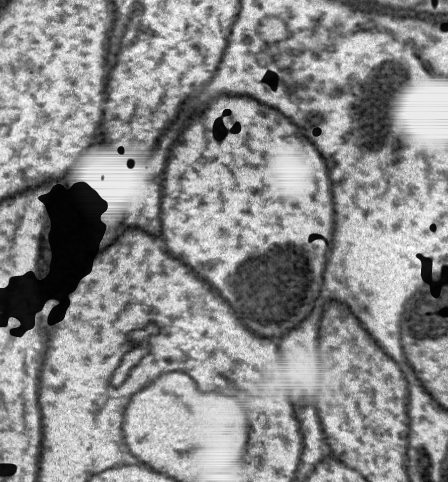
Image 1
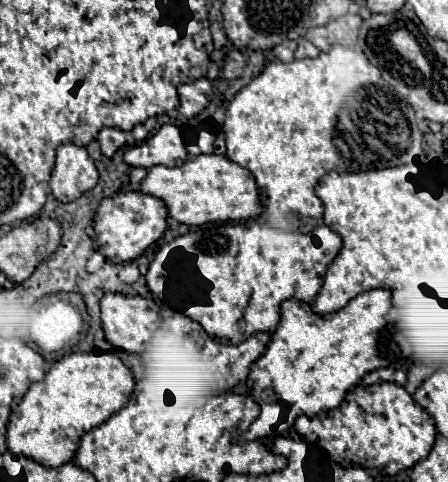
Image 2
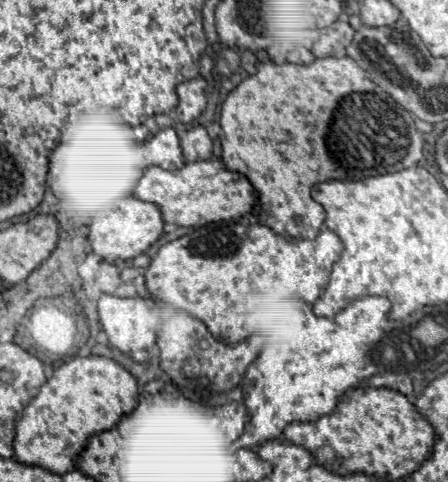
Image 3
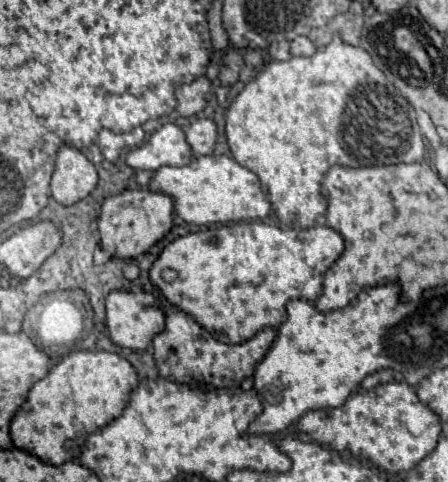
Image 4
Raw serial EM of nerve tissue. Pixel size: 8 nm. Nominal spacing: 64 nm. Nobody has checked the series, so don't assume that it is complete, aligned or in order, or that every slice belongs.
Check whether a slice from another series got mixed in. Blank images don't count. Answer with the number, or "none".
1

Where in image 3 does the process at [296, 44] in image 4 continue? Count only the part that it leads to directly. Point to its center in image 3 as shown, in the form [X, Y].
[298, 56]

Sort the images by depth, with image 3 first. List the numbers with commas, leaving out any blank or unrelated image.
3, 2, 4

